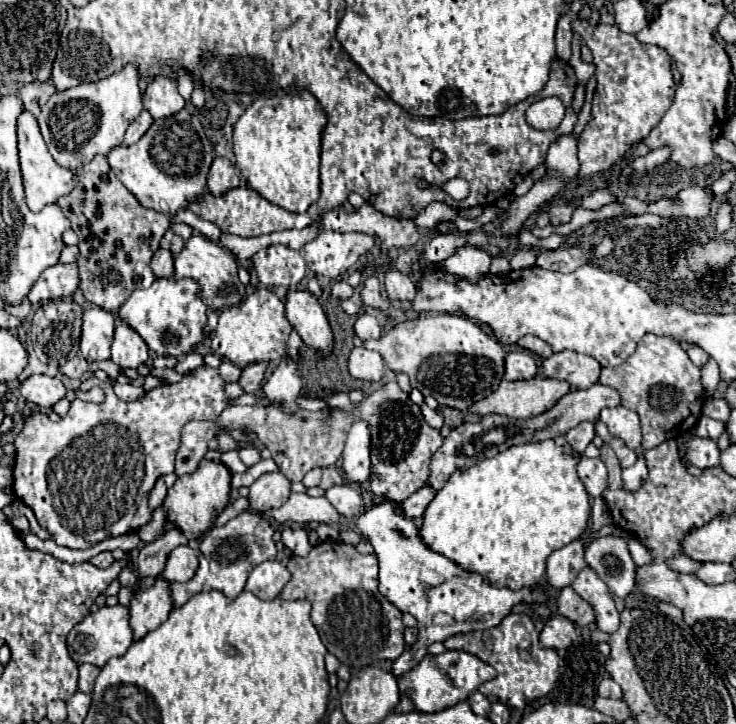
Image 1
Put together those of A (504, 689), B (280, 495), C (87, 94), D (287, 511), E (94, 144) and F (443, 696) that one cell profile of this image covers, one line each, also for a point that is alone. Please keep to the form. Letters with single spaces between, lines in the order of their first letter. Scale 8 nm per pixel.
A
B
C E
D
F

